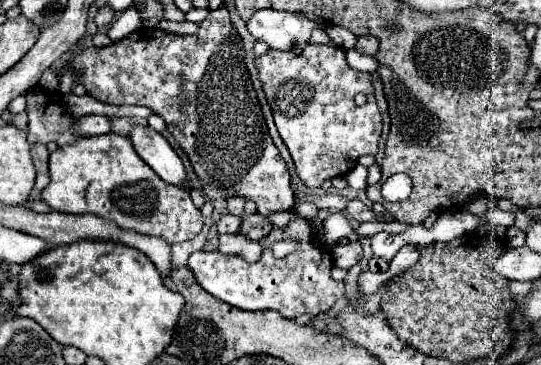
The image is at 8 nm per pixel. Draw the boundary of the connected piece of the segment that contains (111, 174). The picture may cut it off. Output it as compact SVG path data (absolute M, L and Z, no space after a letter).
M107 133L81 137L77 143L59 147L49 157L51 183L43 189L43 201L61 213L93 213L115 221L123 229L163 237L167 243L193 239L205 225L205 217L193 205L187 191L163 183L143 163L127 137Z

